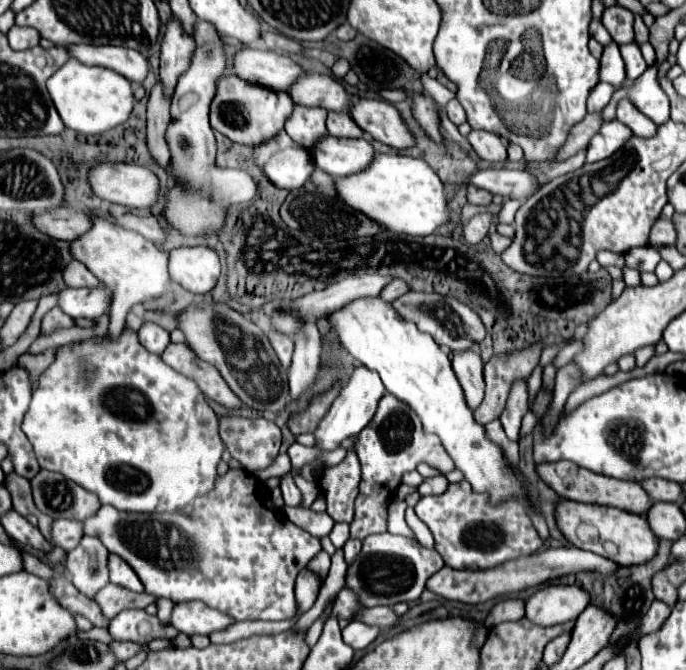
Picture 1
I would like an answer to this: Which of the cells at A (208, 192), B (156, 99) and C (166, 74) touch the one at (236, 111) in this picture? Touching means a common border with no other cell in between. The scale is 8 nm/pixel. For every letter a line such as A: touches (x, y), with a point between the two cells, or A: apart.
A: touches (211, 102)
B: apart
C: apart

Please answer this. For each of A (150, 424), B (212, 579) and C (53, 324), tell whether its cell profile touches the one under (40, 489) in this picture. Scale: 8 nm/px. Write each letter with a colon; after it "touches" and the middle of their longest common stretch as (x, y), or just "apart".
A: touches (74, 482)
B: touches (92, 514)
C: apart

